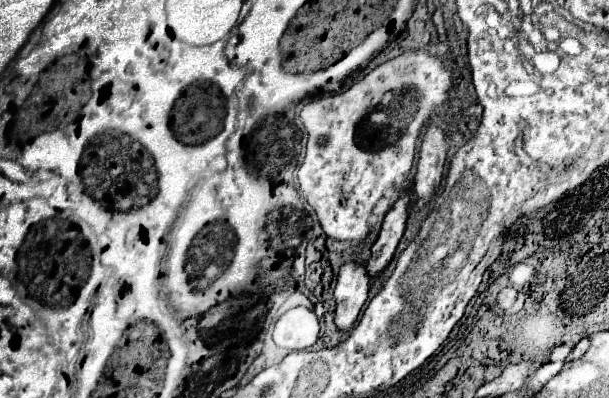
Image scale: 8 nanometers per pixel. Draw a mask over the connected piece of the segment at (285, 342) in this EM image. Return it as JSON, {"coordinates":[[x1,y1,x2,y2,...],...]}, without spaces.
{"coordinates":[[311,308,287,310,273,328,273,342,287,350,305,350,319,338,319,320]]}

